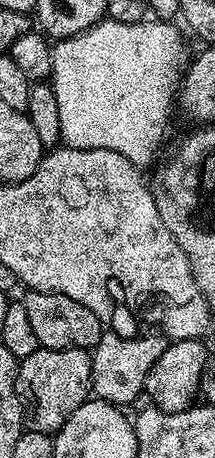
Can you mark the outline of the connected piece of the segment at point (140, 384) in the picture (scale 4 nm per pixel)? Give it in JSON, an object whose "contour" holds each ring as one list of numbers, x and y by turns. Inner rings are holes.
{"contour":[[119,332,103,333,101,340,94,346,91,354,91,389,94,397,111,402,120,408,126,407,126,402,131,402,138,394,144,393,149,368,153,368,153,364,157,364,161,352,165,352,168,344,168,339,163,339,159,334,147,334,144,338,122,338]]}

